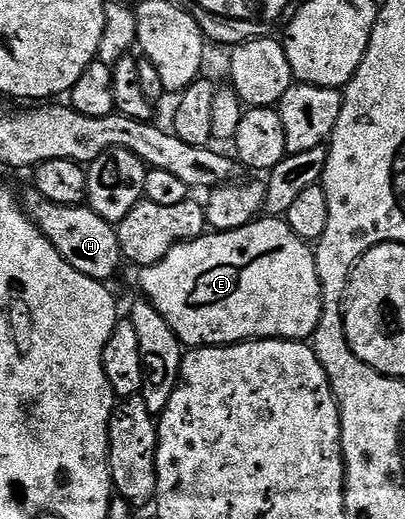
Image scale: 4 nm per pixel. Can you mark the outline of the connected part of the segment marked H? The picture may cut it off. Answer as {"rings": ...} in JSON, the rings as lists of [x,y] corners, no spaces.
{"rings":[[[26,188],[25,194],[20,194],[19,200],[25,210],[25,214],[37,225],[38,231],[83,275],[87,275],[96,281],[112,282],[117,268],[123,265],[121,248],[119,247],[119,235],[114,222],[100,217],[94,209],[85,205],[56,205],[51,203],[37,189]]]}

